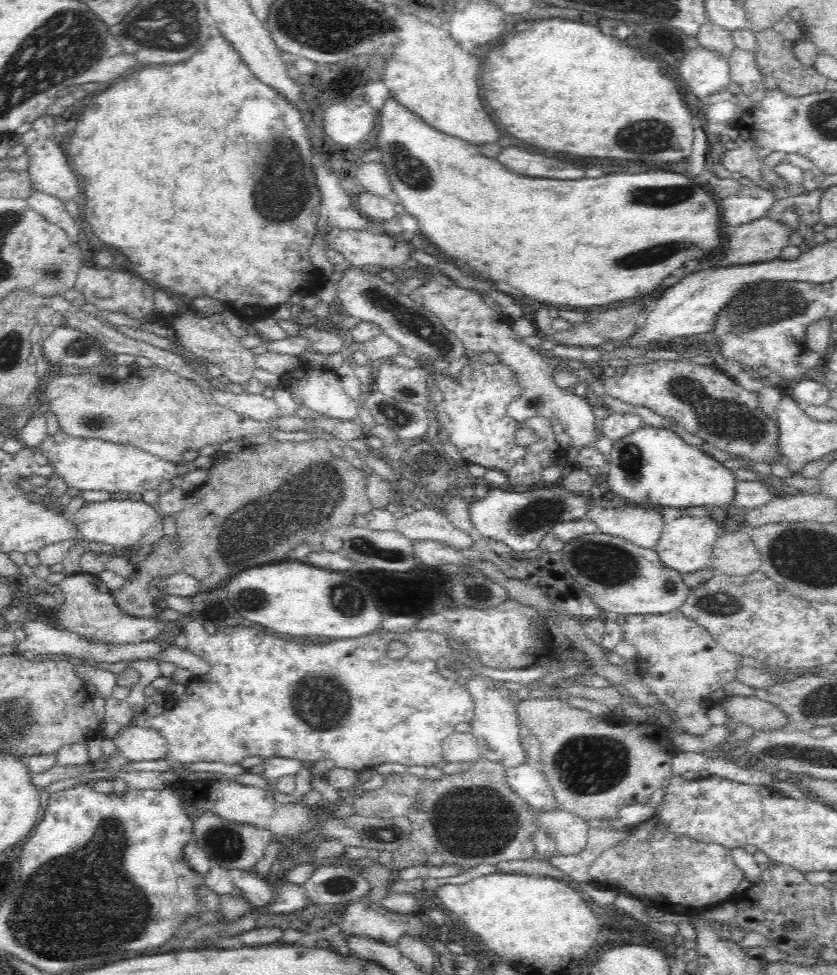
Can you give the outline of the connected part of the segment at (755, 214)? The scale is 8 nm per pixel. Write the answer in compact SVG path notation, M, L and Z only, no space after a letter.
M755 183L740 187L734 195L718 201L722 222L734 229L765 217L775 201L772 192L772 188Z

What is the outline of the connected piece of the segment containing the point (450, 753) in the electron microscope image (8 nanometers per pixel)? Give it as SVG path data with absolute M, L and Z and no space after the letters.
M454 731L442 740L442 758L445 763L475 763L479 757L479 746L470 732Z

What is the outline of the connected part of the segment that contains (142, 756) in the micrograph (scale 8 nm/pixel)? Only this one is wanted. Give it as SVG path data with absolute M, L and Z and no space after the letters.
M131 724L124 727L112 741L117 752L128 762L165 758L166 739L156 730Z

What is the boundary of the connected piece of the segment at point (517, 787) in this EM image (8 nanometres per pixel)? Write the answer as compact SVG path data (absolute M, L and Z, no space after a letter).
M527 762L516 768L505 769L504 783L533 810L550 810L557 807L554 793L537 765Z

